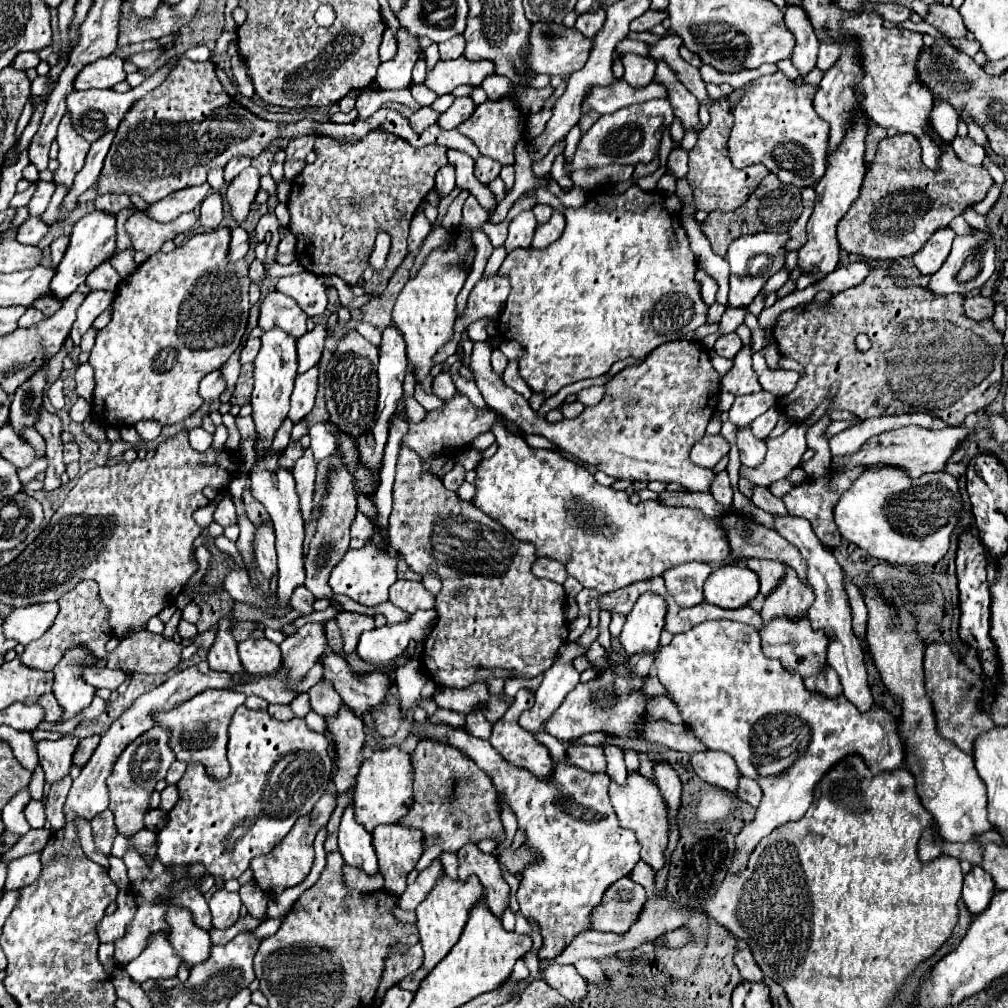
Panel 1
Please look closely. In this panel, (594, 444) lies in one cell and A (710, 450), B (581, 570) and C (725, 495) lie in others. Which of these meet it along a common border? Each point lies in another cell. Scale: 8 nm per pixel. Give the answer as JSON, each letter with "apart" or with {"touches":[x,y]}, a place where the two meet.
{"A":{"touches":[692,461]},"B":{"touches":[560,451]},"C":{"touches":[712,483]}}

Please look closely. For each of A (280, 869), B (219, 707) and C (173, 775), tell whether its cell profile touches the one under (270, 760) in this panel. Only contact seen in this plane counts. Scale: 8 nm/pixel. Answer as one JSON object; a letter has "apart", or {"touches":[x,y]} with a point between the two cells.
{"A":{"touches":[288,831]},"B":{"touches":[226,752]},"C":{"touches":[183,774]}}

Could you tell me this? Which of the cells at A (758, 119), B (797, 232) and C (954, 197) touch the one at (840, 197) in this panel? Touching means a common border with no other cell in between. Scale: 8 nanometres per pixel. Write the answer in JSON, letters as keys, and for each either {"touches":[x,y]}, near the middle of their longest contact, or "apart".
{"A":{"touches":[825,171]},"B":{"touches":[806,227]},"C":{"touches":[849,208]}}

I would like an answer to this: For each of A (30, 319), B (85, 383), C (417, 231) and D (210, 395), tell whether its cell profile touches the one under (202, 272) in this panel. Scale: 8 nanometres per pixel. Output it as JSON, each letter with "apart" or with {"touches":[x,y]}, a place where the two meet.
{"A":"apart","B":{"touches":[93,379]},"C":"apart","D":{"touches":[199,382]}}

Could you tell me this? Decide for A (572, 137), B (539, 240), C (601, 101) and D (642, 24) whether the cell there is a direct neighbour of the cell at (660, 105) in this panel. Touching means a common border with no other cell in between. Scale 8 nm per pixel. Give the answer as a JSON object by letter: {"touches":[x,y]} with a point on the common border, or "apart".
{"A":{"touches":[574,151]},"B":"apart","C":{"touches":[633,104]},"D":"apart"}

